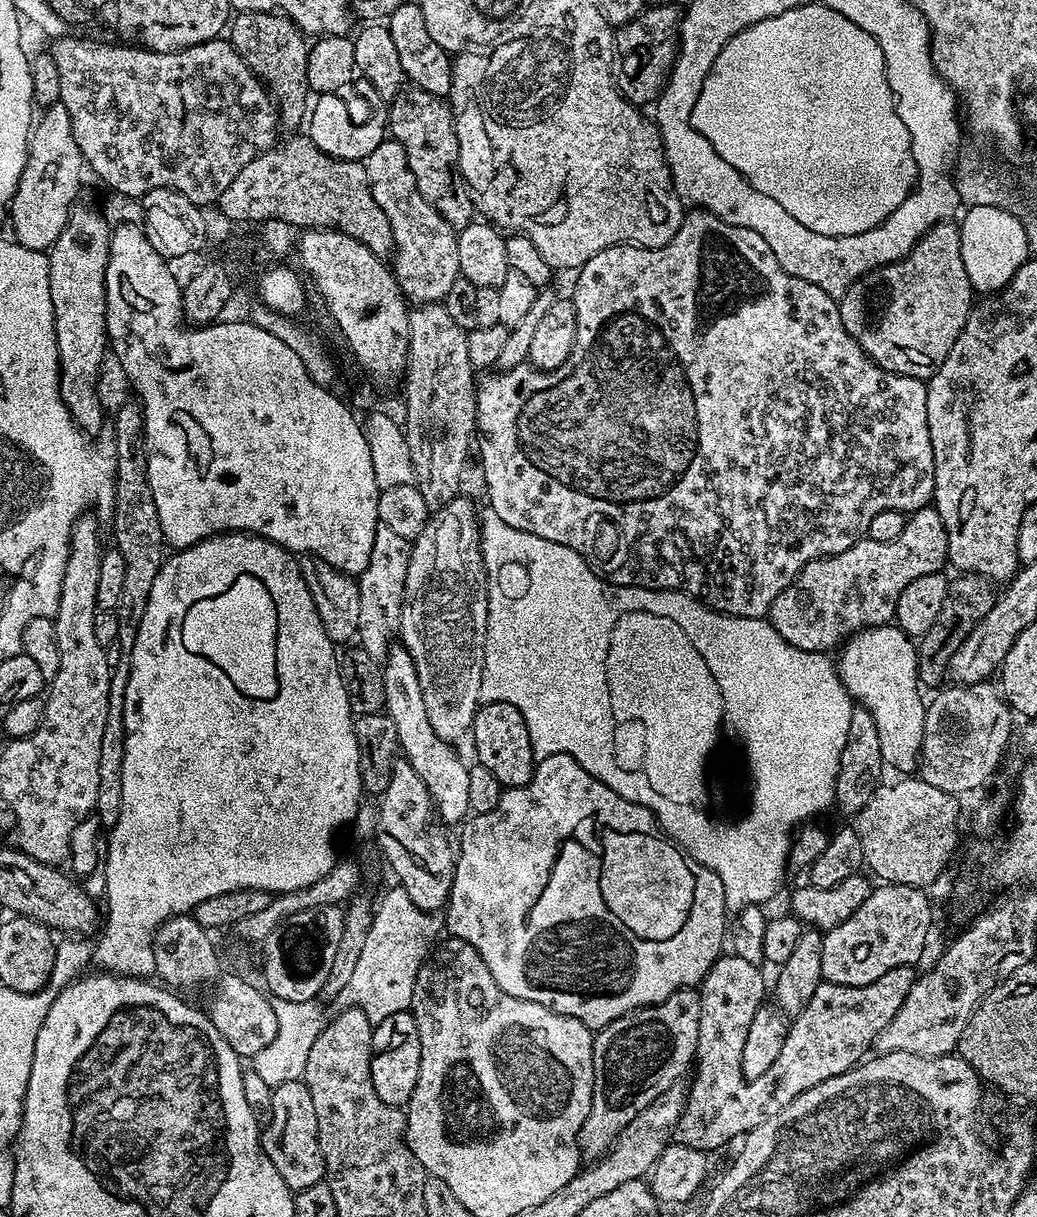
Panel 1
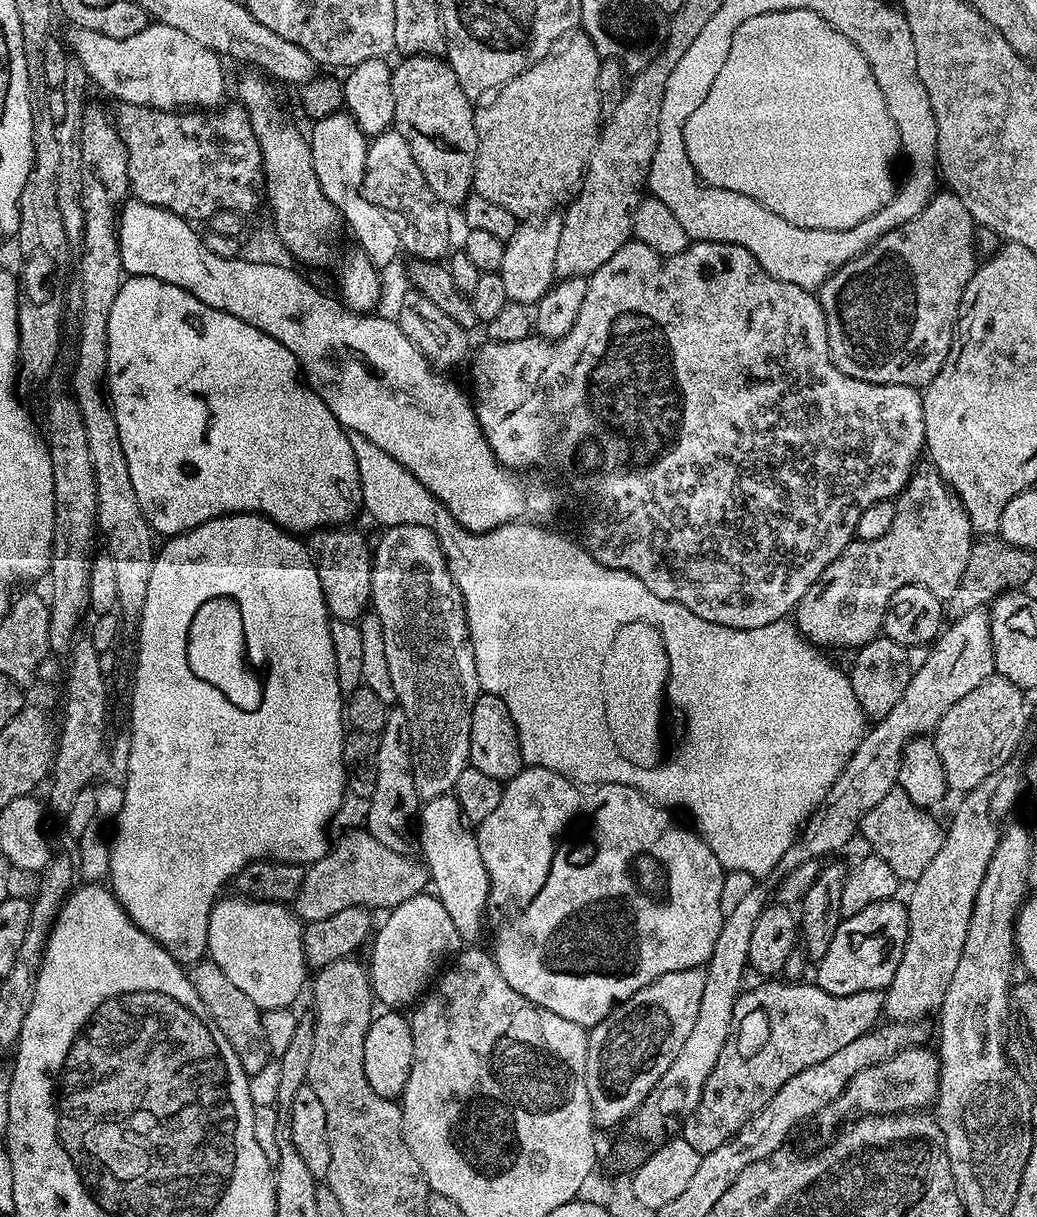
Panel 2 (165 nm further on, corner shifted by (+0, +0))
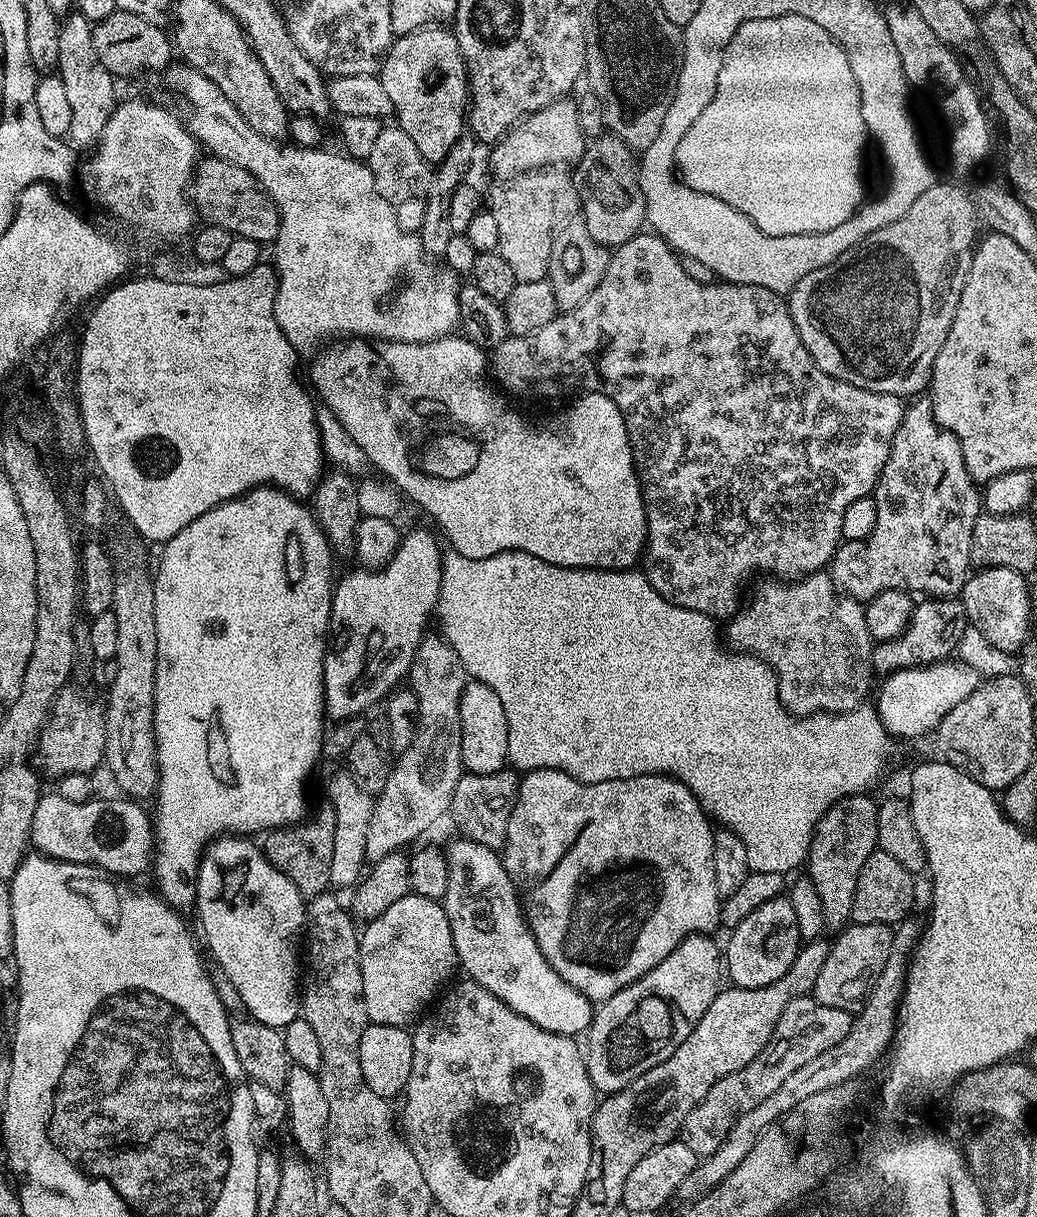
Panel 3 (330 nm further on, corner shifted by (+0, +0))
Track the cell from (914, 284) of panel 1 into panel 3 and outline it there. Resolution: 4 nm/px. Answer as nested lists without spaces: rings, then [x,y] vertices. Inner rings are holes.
[[[937,182],[930,186],[930,190],[922,190],[922,194],[918,194],[918,198],[914,198],[914,206],[910,206],[910,210],[906,210],[906,214],[902,214],[902,218],[898,218],[898,222],[890,222],[890,226],[882,226],[882,230],[874,230],[874,234],[870,234],[870,238],[862,238],[862,242],[858,242],[858,246],[846,250],[846,254],[842,254],[842,258],[834,258],[834,262],[830,262],[830,266],[822,266],[822,270],[814,270],[814,274],[806,274],[806,278],[802,278],[802,282],[795,284],[786,296],[790,318],[794,318],[794,326],[802,338],[806,350],[810,350],[814,362],[818,362],[821,370],[831,376],[837,376],[840,380],[850,382],[862,390],[901,398],[919,397],[923,393],[920,391],[923,388],[925,391],[929,387],[932,367],[950,334],[956,307],[960,301],[962,290],[966,286],[966,274],[972,265],[972,253],[978,243],[976,224],[978,225],[978,213],[969,193],[967,196],[962,189],[955,188],[952,184]]]

